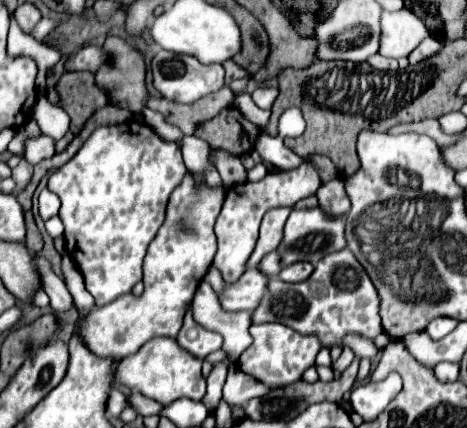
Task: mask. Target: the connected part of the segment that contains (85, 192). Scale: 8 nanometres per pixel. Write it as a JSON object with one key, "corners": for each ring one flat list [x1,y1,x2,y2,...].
{"corners":[[136,120,96,128,76,152,76,156,50,174,48,190,58,194,62,200,60,218,64,224,68,256,78,264,86,290,94,296,96,306,114,302,118,296,128,294,132,286,142,280,142,260,146,250,166,220,170,194,180,186,186,174,188,168,182,160,180,146,176,142,162,140,152,128]]}

